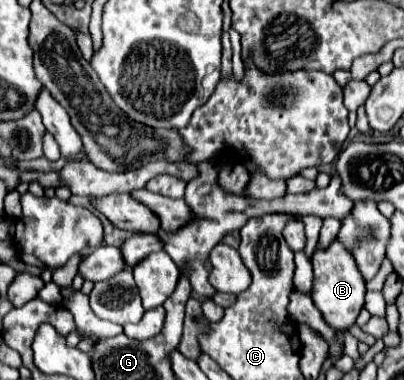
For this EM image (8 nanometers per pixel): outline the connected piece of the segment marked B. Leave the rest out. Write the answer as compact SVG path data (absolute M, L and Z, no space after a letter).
M335 240L327 250L319 250L311 256L313 264L313 290L311 300L325 318L327 326L333 330L347 330L355 324L355 318L359 316L359 310L363 306L365 296L365 280L361 278L355 260L349 256L349 252L343 248L339 240Z

